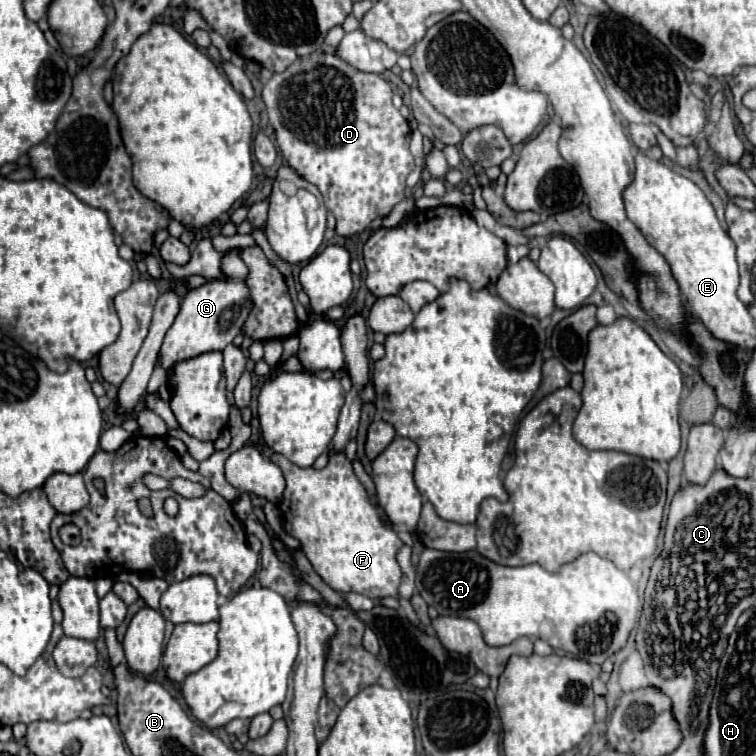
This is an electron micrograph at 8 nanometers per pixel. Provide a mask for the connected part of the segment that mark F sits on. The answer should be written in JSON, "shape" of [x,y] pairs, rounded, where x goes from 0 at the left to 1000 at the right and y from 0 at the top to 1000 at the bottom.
{"shape":[[[448,598],[438,603],[427,622],[396,619],[372,601],[361,601],[358,608],[369,614],[380,635],[374,667],[369,667],[380,669],[377,701],[398,714],[401,730],[417,757],[451,786],[472,783],[491,794],[512,788],[528,791],[525,778],[533,757],[525,743],[525,730],[533,714],[520,696],[507,690],[509,675],[504,675],[501,667],[491,667],[485,648],[470,630],[456,601]]]}

